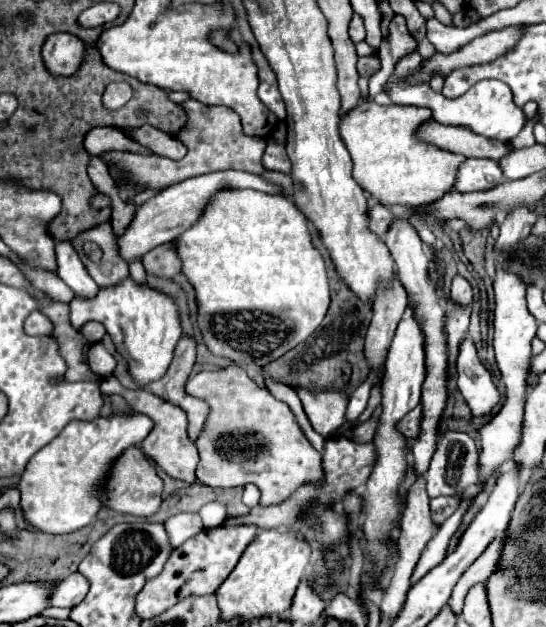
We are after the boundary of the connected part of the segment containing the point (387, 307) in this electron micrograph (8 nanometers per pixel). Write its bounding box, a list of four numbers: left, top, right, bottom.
[364,278,408,370]

